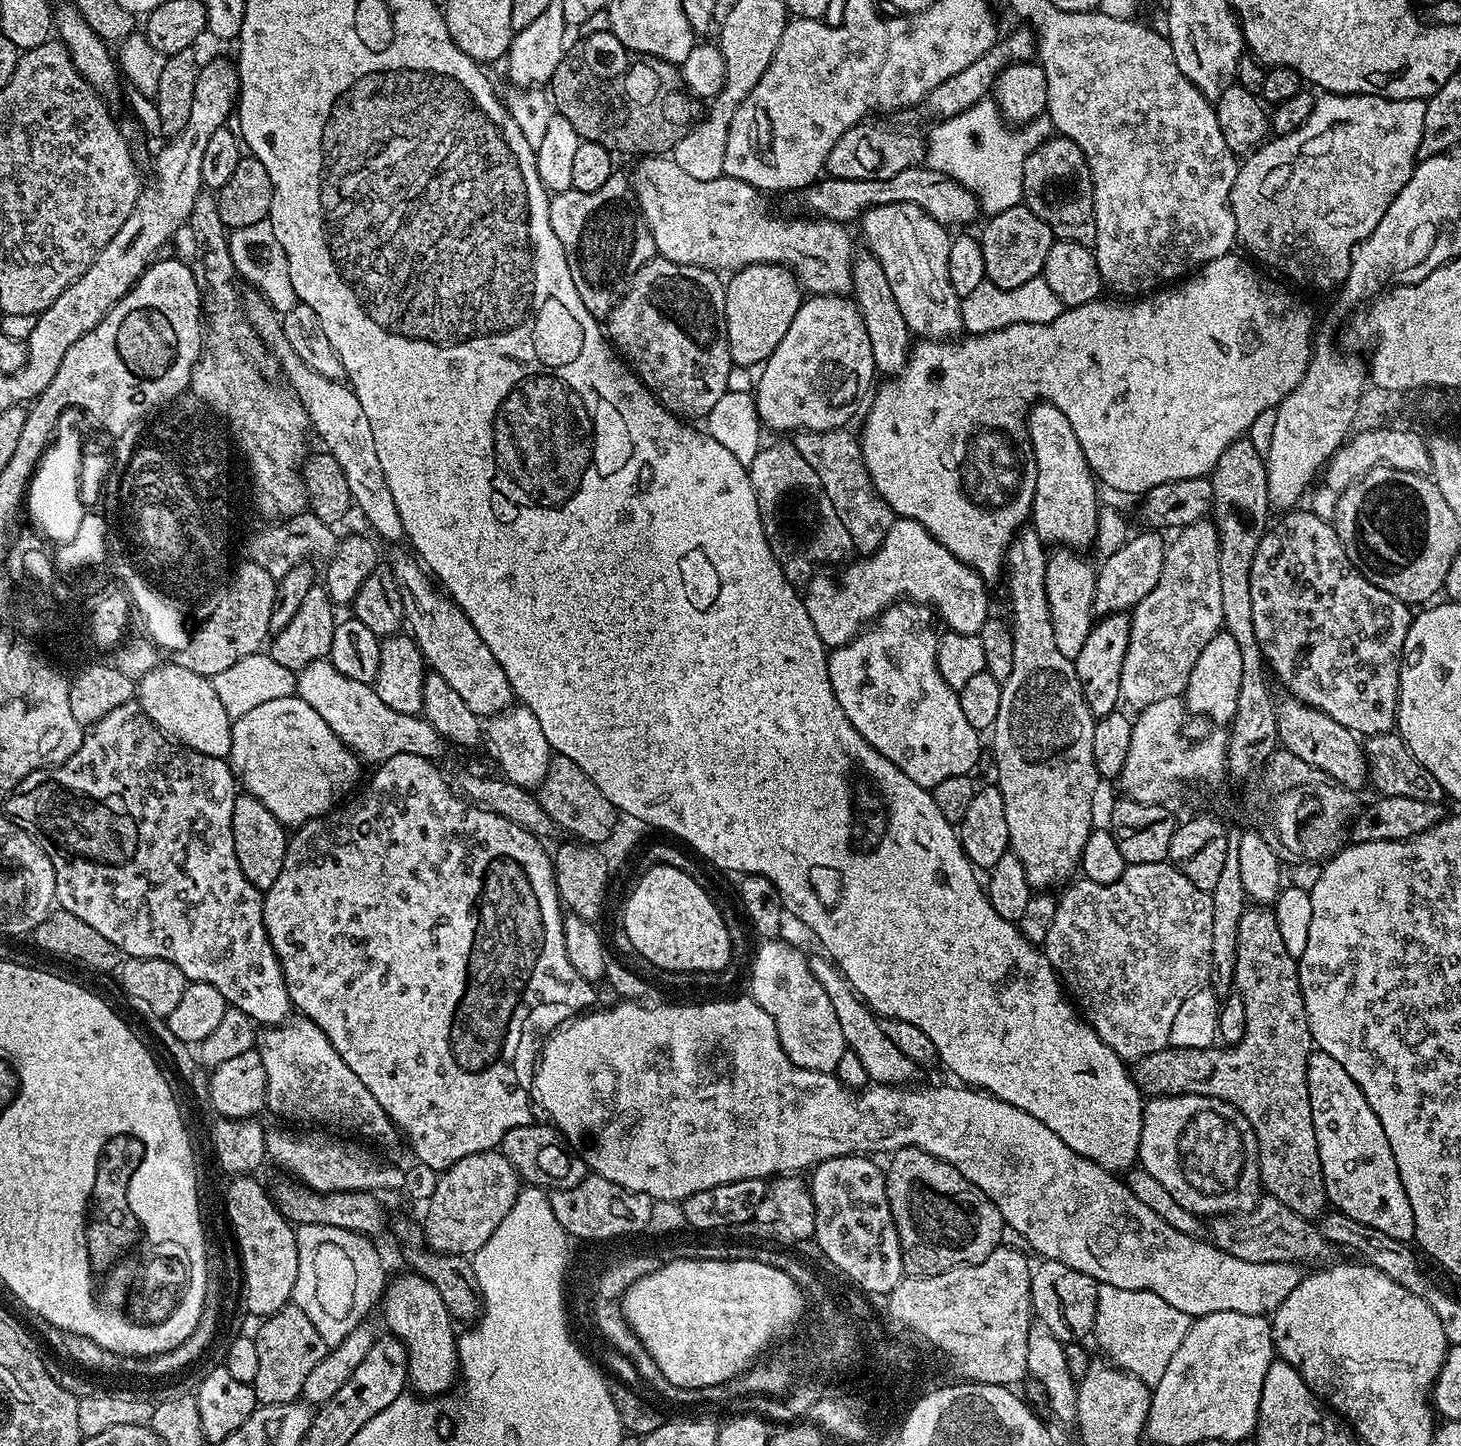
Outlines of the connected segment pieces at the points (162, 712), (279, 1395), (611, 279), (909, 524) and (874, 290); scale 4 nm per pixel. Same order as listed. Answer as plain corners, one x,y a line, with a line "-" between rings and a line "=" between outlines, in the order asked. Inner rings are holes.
175,662
157,663
138,681
138,703
140,711
146,713
164,733
183,747
210,754
214,758
230,757
233,717
226,714
226,706
222,706
218,694
214,694
214,686
209,677
194,674
194,670
186,670
186,666
178,666
=
291,1302
272,1316
259,1321
260,1329
254,1332
258,1346
258,1374
251,1384
257,1401
260,1404
290,1404
302,1397
302,1385
310,1370
322,1362
328,1353
329,1345
325,1344
322,1334
306,1318
306,1314
297,1304
=
614,174
602,190
593,192
569,190
555,193
548,205
550,226
554,226
558,242
562,242
578,298
582,298
592,316
607,318
626,294
634,274
638,274
640,267
657,255
654,238
644,215
636,206
629,177
=
896,518
889,527
888,533
886,533
884,541
880,544
880,547
875,552
871,553
867,558
860,558
864,560
856,560
844,573
840,576
840,585
837,586
834,581
828,576
820,576
816,574
809,579
806,585
806,591
803,593
804,605
806,606
806,614
810,614
810,622
814,622
814,630
818,630
818,638
822,638
825,648
831,650
834,648
841,648
843,644
849,644
855,636
861,632
861,630
869,622
876,619
880,613
885,612
892,604
897,603
901,598
907,598
909,601
926,604
934,609
935,615
940,616
948,623
947,627
954,632
962,632
964,634
970,634
971,636
977,635
980,631
980,627
985,624
990,618
990,612
988,612
988,592
986,589
986,582
980,577
975,570
973,570
971,564
963,564
958,558
954,558
954,554
950,554
950,550
946,550
946,546
942,546
937,540
934,539
929,532
923,528
916,520
910,520
907,518
=
867,250
855,253
852,262
852,287
855,303
864,319
866,334
870,334
870,350
874,350
877,373
888,378
895,377
908,361
910,333
906,318
902,318
902,310
898,310
898,302
894,302
890,282
886,282
886,274
882,274
878,258

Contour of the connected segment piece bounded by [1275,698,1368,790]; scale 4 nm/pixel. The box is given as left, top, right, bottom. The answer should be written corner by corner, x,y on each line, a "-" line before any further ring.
1284,698
1277,703
1277,734
1283,751
1298,754
1302,762
1310,762
1310,766
1318,766
1330,778
1342,782
1342,786
1360,790
1368,780
1368,759
1364,757
1364,746
1361,737
1355,732
1346,730
1346,726
1338,726
1330,714
1322,714
1322,710
1312,708
1300,700

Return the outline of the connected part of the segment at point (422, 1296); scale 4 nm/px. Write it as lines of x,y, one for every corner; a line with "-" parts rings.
409,1270
405,1276
396,1276
387,1281
386,1287
382,1292
382,1308
384,1304
384,1324
389,1333
395,1339
399,1340
401,1345
408,1353
408,1382
411,1391
416,1394
423,1394
431,1398
447,1393
448,1388
457,1383
460,1363
456,1353
456,1341
458,1339
457,1329
454,1327
454,1321
450,1313
446,1310
446,1302
438,1290
425,1276

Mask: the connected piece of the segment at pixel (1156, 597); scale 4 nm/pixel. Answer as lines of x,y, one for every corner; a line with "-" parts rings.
1205,518
1173,536
1164,550
1158,586
1130,612
1130,646
1126,646
1126,659
1122,661
1120,699
1133,710
1162,702
1162,698
1183,697
1202,646
1224,627
1218,528

